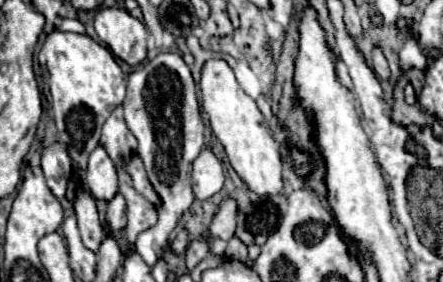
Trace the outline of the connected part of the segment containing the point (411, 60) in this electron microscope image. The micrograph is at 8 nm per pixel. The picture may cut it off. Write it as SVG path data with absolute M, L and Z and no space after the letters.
M408 29L403 49L399 53L399 67L401 71L407 71L411 67L417 67L417 69L427 67L427 57L422 53L411 29Z

